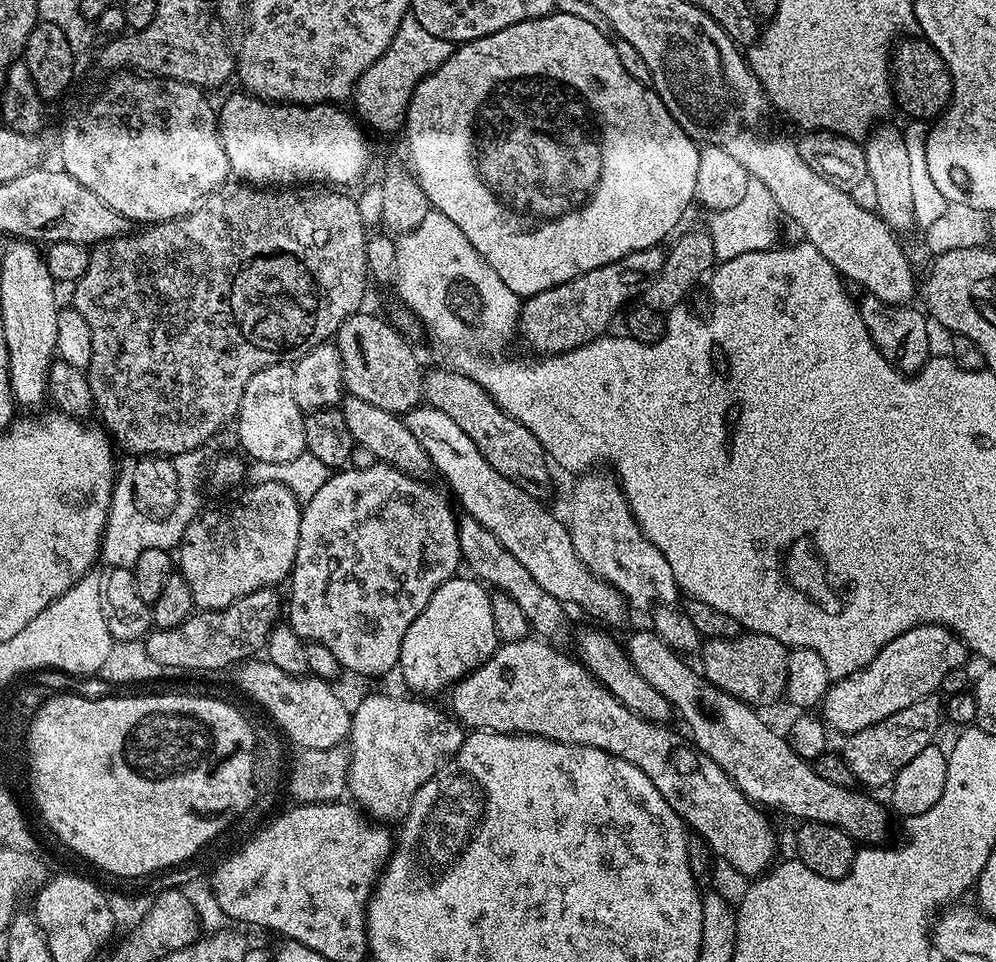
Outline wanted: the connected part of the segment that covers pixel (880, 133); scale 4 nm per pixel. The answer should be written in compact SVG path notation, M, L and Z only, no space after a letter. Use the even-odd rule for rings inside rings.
M880 122L873 127L863 141L864 153L866 154L866 170L868 179L874 182L878 206L876 215L883 218L886 226L890 226L897 234L908 232L912 227L917 227L914 218L914 190L910 175L910 157L906 150L906 138L904 128Z

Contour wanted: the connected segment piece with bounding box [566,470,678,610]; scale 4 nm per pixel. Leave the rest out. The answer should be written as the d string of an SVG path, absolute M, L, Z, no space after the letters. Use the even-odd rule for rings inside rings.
M589 470L579 477L580 480L572 488L572 513L566 516L569 532L572 533L574 550L578 558L598 578L605 580L610 586L614 586L624 595L629 609L648 608L657 606L672 606L677 603L678 589L674 570L670 570L670 562L662 558L662 550L654 546L642 534L634 514L630 510L624 491L620 488L619 479L608 470Z

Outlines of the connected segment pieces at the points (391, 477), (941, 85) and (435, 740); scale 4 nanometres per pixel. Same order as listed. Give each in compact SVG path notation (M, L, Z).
M368 462L365 468L352 468L353 466L345 467L343 470L336 470L331 473L326 482L326 486L322 486L322 490L318 490L318 494L314 494L314 498L310 498L303 505L300 514L300 525L298 526L298 554L294 558L294 566L292 567L292 575L290 577L290 585L292 584L292 593L286 596L286 622L294 630L294 634L298 634L300 639L305 642L321 644L326 646L326 650L332 651L334 658L338 658L341 669L352 672L357 672L360 676L384 676L388 671L395 669L400 663L400 651L402 650L402 638L406 638L406 630L410 630L410 622L414 622L414 618L418 618L418 614L422 614L422 610L426 606L426 602L430 602L430 598L434 594L434 590L438 590L438 586L442 586L447 580L453 579L457 575L456 567L461 567L460 559L460 533L458 531L458 516L457 513L452 513L453 501L450 499L447 491L439 492L436 488L431 488L430 485L424 484L423 479L415 476L408 476L402 470L398 470L389 464L379 462Z
M915 38L916 40L908 39L901 39L895 45L890 57L890 75L892 77L894 104L897 109L901 108L906 115L912 116L908 118L911 118L913 121L932 122L948 109L948 103L952 100L950 70L946 66L946 62L942 62L942 54L938 54L938 50L934 50L934 46L929 40L923 38Z
M368 696L357 706L357 708L353 707L351 709L352 730L350 733L350 751L352 754L352 761L350 762L350 770L348 771L348 792L350 793L351 799L376 822L388 822L384 820L396 820L395 822L403 821L404 817L408 815L410 806L414 802L414 794L418 794L420 787L440 769L441 764L458 751L462 746L462 742L466 735L465 729L461 727L447 711L444 711L445 713L439 712L434 705L427 704L427 702L424 701L427 699L412 699L416 700L407 700L404 696Z

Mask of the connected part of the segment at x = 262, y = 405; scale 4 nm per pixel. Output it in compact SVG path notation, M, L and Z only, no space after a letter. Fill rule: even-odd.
M291 365L264 367L246 384L234 422L238 440L253 461L288 462L298 458L305 446L305 413L294 399L294 374Z

